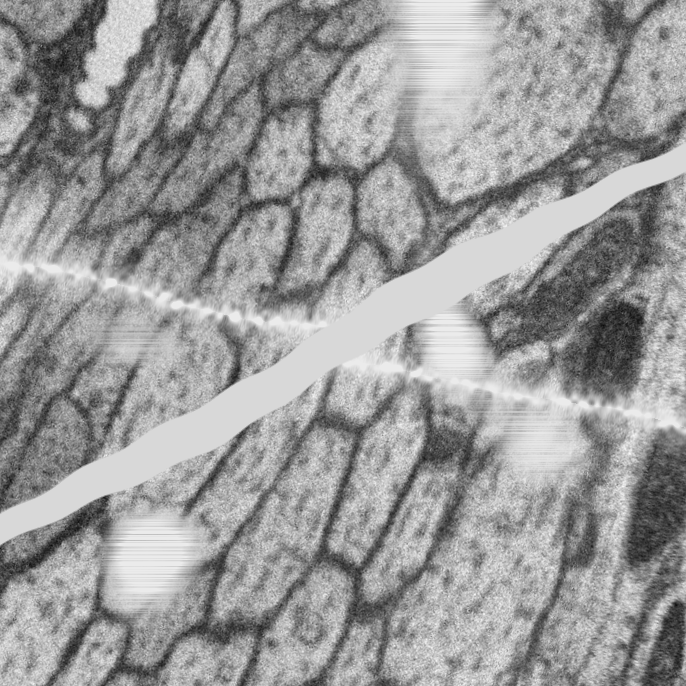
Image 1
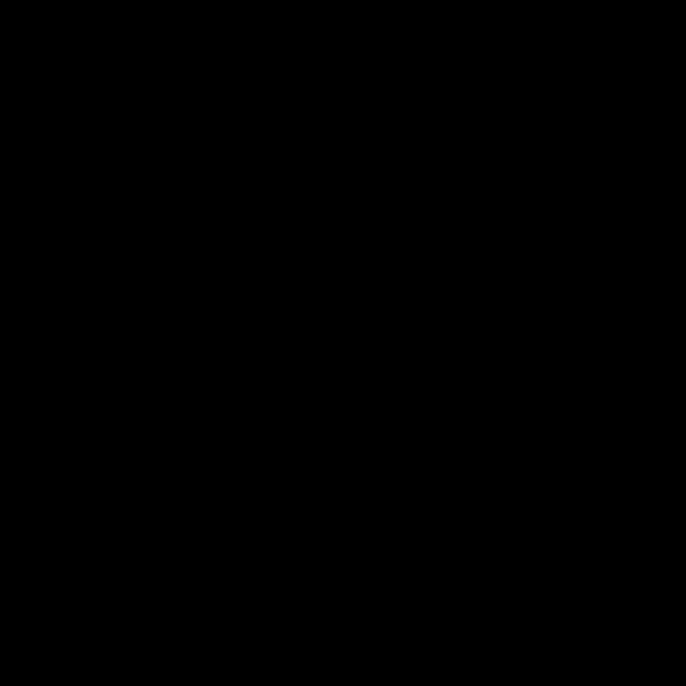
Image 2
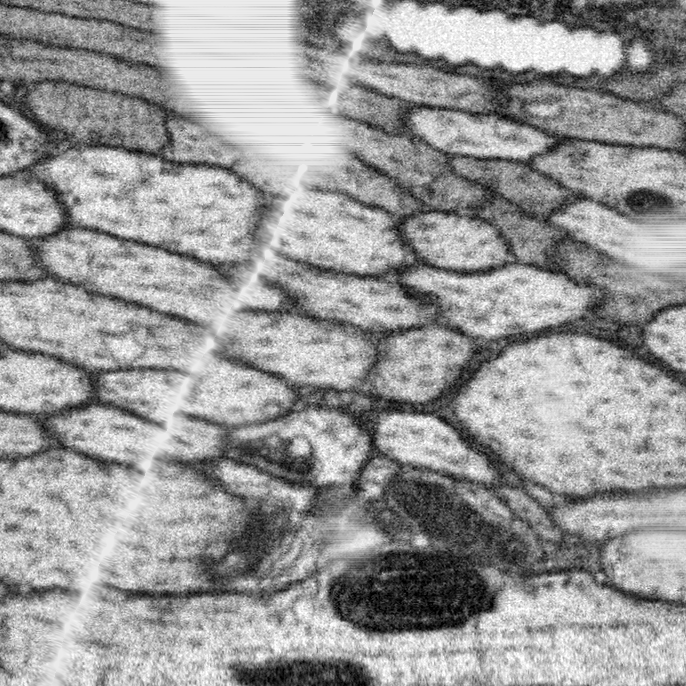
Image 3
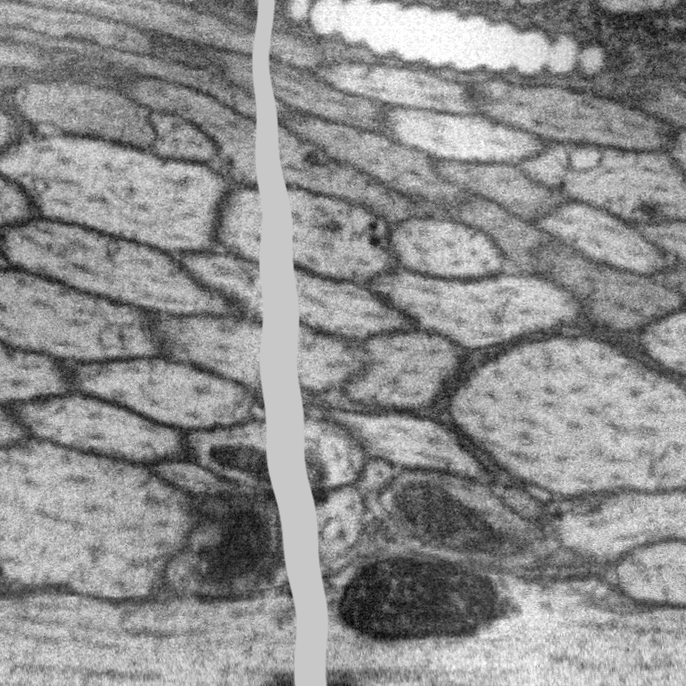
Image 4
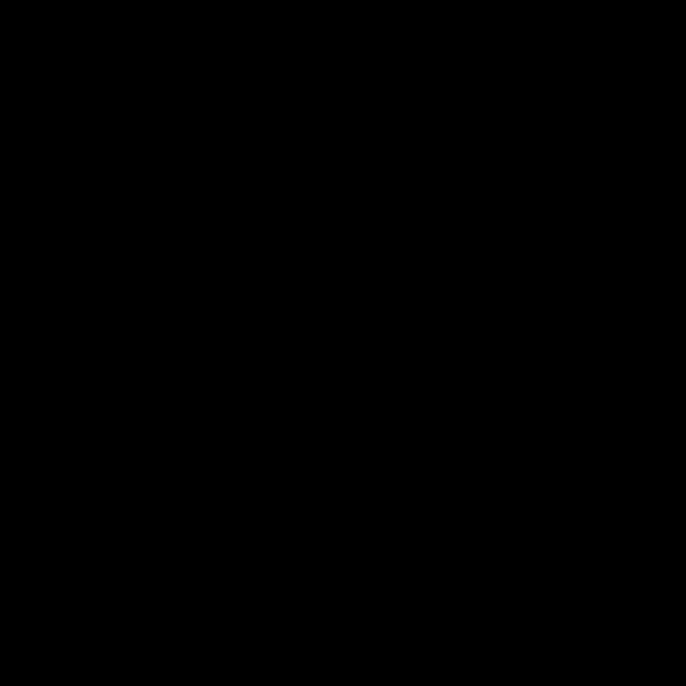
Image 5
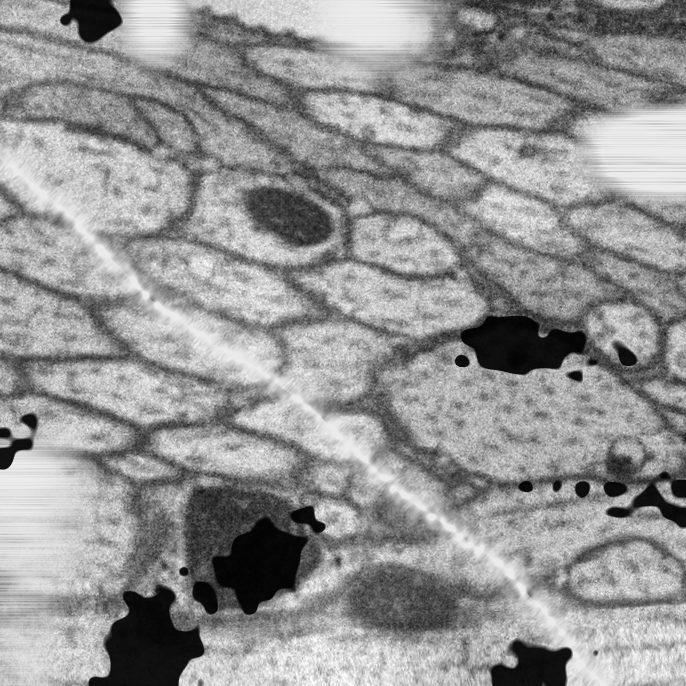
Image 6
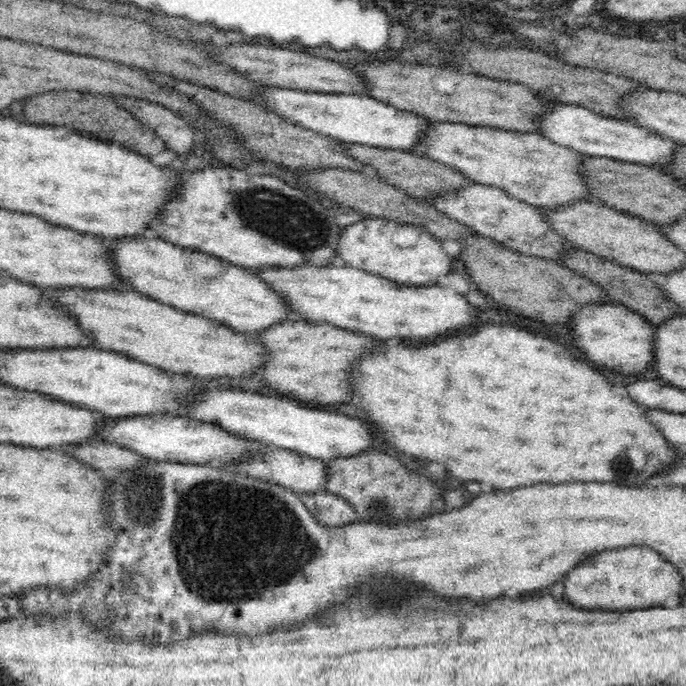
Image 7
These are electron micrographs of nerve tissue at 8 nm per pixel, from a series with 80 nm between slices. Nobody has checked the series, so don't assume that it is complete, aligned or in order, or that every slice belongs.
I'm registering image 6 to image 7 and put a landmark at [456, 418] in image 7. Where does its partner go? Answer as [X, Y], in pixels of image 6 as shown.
[450, 412]

